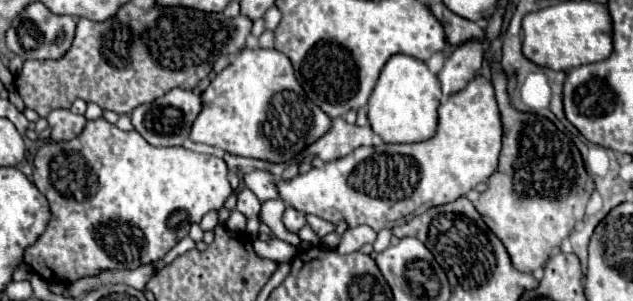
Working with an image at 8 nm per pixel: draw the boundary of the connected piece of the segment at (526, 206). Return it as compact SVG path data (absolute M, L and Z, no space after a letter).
M491 64L491 70L503 120L503 150L499 166L475 208L505 244L513 266L521 272L535 272L561 246L561 240L569 236L575 222L583 220L595 184L583 168L577 146L551 120L515 110L509 104L505 72L499 64Z

